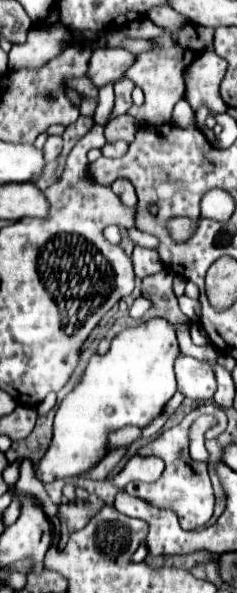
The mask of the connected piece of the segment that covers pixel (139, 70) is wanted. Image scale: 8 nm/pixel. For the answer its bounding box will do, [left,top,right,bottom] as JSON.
[125,21,215,125]

